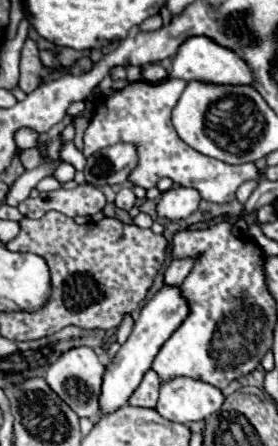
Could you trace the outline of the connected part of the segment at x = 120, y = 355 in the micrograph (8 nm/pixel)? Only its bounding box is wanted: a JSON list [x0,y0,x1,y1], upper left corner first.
[101,286,189,414]

